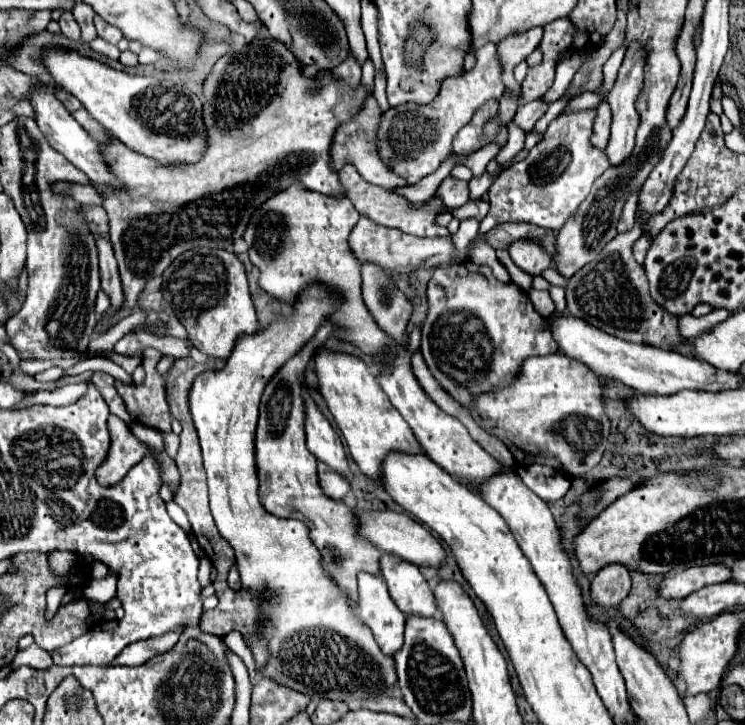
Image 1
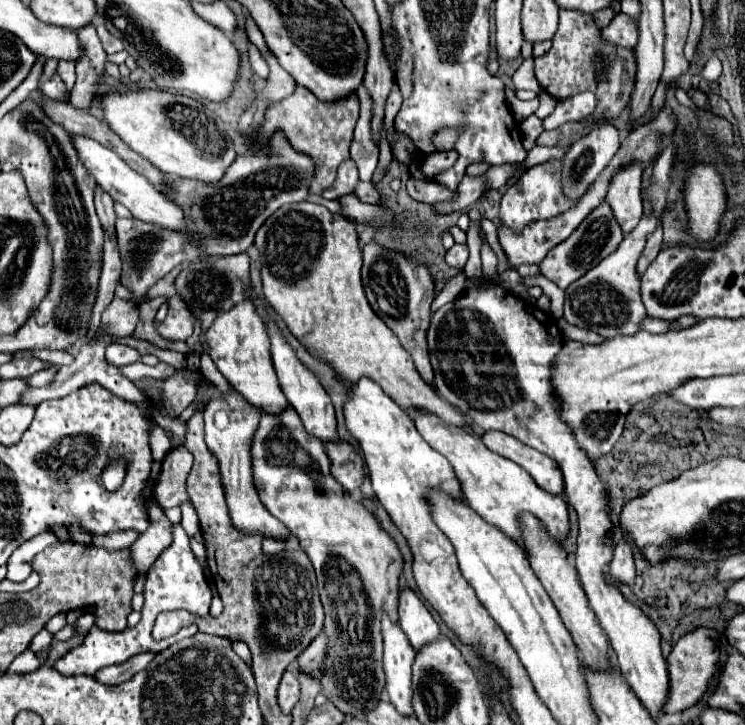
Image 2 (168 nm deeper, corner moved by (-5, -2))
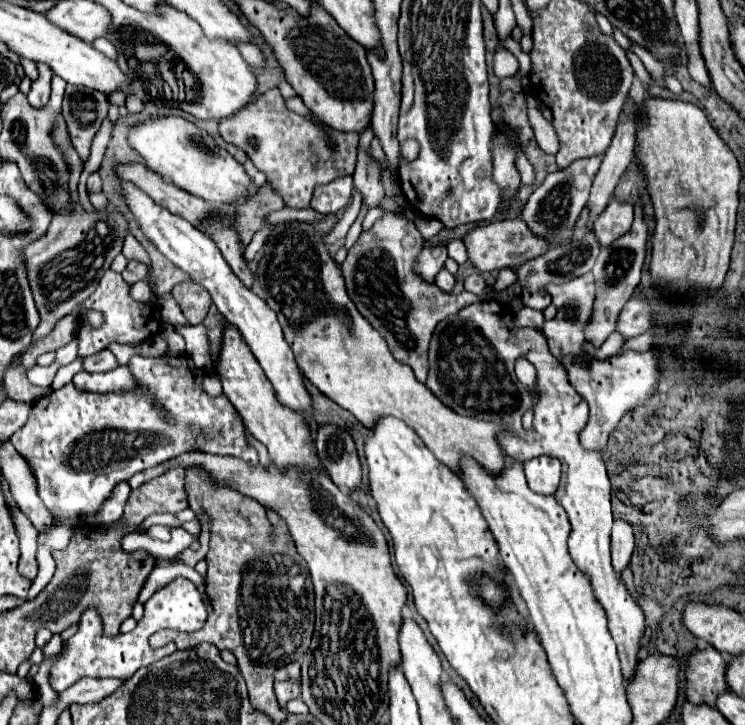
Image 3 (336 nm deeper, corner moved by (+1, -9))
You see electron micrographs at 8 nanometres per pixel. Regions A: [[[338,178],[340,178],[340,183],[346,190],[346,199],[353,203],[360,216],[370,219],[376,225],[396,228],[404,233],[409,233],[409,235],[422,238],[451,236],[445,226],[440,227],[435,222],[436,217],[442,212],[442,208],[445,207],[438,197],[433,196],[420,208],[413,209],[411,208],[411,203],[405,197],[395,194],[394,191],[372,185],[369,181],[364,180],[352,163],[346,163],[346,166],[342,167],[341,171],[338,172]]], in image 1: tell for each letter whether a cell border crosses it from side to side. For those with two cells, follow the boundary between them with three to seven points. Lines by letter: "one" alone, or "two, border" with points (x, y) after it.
A: one

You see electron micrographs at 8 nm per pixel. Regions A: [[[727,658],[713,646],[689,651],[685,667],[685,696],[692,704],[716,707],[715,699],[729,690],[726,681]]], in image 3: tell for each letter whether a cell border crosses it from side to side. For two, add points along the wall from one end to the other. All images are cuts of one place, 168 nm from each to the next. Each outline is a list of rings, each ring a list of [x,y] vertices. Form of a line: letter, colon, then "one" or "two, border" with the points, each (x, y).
A: one

